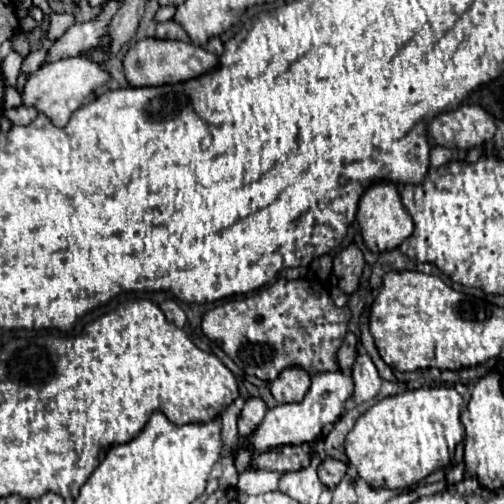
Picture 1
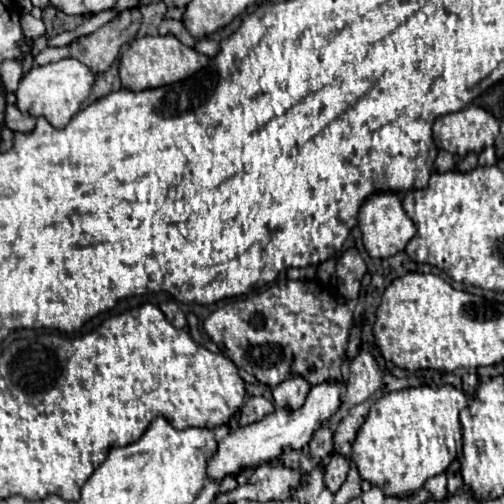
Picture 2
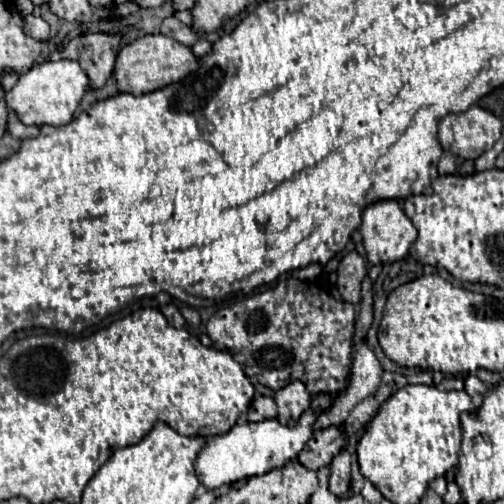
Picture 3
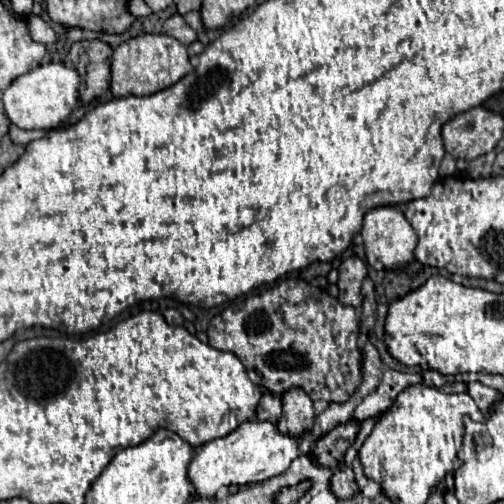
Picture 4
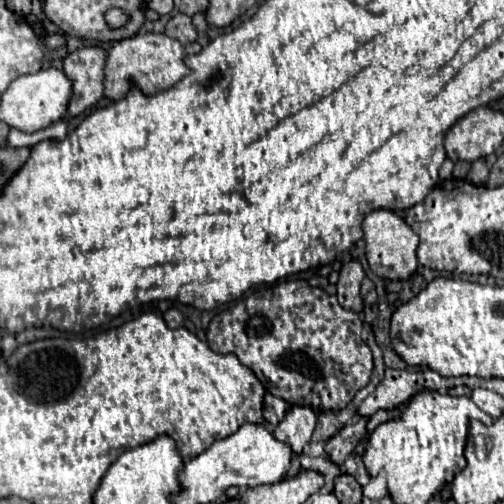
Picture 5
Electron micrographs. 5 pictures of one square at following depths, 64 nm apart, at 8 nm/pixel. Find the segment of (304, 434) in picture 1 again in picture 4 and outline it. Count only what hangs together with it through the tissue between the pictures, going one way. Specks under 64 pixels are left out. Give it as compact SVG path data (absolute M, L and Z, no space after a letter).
M248 420L242 422L234 432L230 432L224 438L216 438L212 442L202 444L196 448L194 458L190 462L190 480L196 488L198 496L212 498L216 496L218 488L230 486L230 484L254 484L264 482L272 476L278 476L288 470L290 462L300 454L300 440L288 434L282 434L276 424L272 422L258 422Z

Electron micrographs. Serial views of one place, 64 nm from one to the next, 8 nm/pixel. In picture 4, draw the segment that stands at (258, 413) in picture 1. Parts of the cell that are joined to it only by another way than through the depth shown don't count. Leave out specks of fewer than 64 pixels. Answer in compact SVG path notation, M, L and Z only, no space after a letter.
M264 394L260 398L260 404L256 408L256 420L268 420L268 422L278 422L282 414L282 404L280 398L274 394Z

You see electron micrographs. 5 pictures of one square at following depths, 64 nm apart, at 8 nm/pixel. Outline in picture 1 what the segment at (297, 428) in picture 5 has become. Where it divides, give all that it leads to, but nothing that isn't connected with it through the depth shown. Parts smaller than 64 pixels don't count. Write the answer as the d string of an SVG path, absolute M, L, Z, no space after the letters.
M284 368L276 380L270 382L272 396L278 402L300 402L310 388L310 376L302 368Z

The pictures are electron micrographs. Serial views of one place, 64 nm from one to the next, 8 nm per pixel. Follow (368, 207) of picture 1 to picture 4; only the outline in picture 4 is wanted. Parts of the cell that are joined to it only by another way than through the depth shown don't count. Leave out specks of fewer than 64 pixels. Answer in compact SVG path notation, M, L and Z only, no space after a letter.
M378 206L366 212L364 216L364 226L362 226L362 238L364 238L364 248L366 248L366 260L372 268L376 270L390 270L390 268L400 268L408 262L414 260L414 248L418 244L418 236L406 216L402 214L400 208L396 206Z

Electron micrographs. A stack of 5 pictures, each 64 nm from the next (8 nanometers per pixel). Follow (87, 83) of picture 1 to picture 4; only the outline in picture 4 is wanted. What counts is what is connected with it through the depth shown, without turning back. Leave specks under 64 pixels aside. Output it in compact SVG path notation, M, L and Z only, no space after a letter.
M50 62L50 64L38 66L36 70L18 76L4 90L6 114L12 124L24 130L58 128L68 122L68 116L78 104L78 86L80 86L80 74L74 68L68 68L62 62Z

